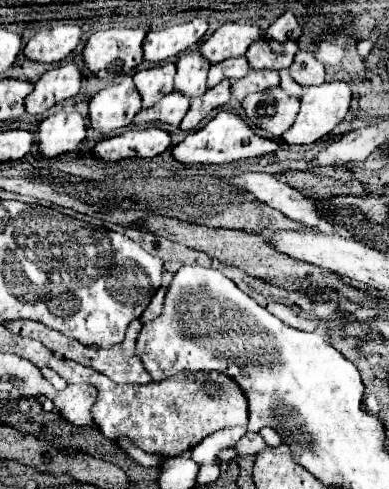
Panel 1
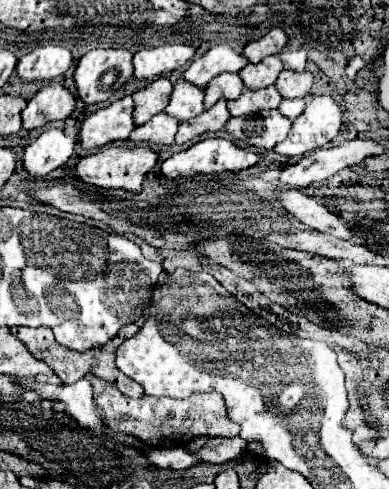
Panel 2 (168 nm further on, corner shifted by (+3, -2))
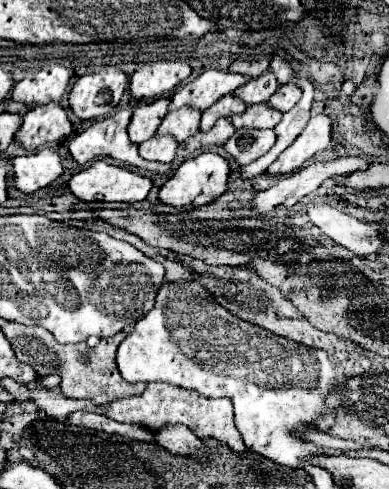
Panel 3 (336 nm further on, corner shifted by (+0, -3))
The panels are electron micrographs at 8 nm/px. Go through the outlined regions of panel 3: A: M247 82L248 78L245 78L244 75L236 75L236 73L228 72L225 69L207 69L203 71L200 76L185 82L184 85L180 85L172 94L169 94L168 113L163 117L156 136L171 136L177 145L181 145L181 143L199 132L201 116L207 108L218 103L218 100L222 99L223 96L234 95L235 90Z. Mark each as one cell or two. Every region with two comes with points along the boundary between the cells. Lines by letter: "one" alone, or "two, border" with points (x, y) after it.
A: two, border (168, 112), (182, 106), (189, 106), (201, 113)

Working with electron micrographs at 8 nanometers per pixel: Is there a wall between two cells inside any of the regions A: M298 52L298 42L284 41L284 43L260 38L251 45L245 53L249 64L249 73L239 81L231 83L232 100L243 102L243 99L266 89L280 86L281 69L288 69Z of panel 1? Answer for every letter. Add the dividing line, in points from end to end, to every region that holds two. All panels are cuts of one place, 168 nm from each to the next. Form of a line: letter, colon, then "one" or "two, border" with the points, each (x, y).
A: two, border (250, 69), (269, 68), (277, 72)

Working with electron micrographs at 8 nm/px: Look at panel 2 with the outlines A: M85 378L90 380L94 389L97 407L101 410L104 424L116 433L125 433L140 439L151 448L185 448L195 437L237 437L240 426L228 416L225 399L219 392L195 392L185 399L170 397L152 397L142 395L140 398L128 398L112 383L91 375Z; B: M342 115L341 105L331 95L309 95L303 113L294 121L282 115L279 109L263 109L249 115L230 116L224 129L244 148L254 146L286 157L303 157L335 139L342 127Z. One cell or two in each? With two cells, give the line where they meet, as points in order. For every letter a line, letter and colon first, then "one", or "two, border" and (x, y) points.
A: one
B: two, border (293, 121), (287, 135), (273, 149)

